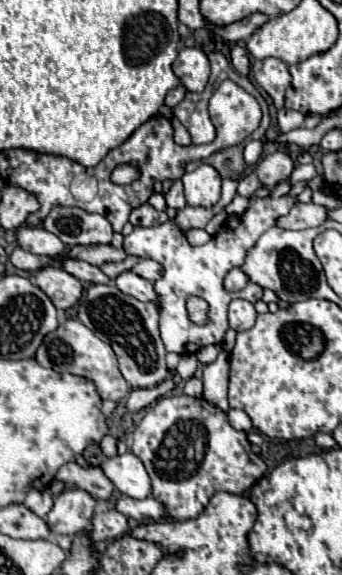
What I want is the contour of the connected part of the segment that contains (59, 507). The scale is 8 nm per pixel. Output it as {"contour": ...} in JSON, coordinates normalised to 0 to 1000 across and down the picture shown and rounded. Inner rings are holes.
{"contour":[[[190,849],[161,866],[161,880],[132,904],[155,929],[225,929],[266,911],[278,880],[284,873],[266,859],[254,859],[254,852]]]}

